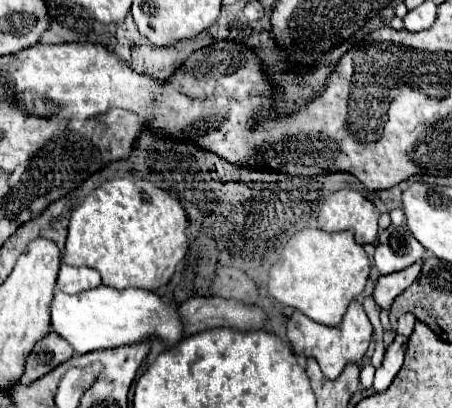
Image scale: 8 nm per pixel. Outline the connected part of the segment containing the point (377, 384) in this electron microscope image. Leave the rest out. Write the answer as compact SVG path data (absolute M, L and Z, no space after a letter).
M397 334L395 340L387 347L383 362L376 369L374 375L373 388L376 392L384 392L393 382L399 368L401 368L401 364L403 364L403 356L405 356L408 340L407 336Z

